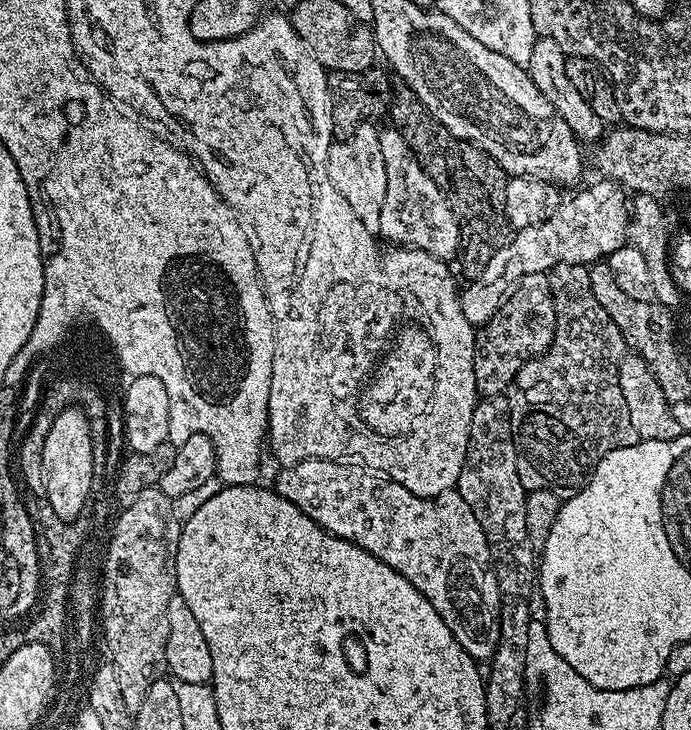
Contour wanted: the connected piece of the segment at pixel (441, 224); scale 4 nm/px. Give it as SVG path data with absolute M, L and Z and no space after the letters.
M396 126L386 128L380 132L382 162L386 162L386 198L382 202L379 235L385 236L388 242L396 246L417 248L423 252L429 252L431 256L441 258L455 257L460 251L460 227L442 194L442 190L428 177L426 170L422 170L418 158L410 150L401 129Z

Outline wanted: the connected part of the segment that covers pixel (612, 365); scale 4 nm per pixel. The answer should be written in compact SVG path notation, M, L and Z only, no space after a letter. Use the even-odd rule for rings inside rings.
M559 264L554 266L551 272L547 273L550 282L550 290L554 298L554 310L556 311L556 337L552 339L552 345L542 355L535 360L526 362L522 370L518 370L516 377L512 379L510 389L510 431L512 434L512 444L516 447L516 473L520 476L520 485L528 492L551 488L553 490L576 490L585 483L586 474L592 469L603 456L610 454L610 450L618 450L622 446L634 446L640 443L638 430L634 430L634 425L630 422L630 410L626 406L626 398L622 398L622 386L618 382L618 370L622 358L626 354L626 345L618 326L614 326L614 318L606 310L602 310L602 305L598 303L598 298L594 298L594 290L590 290L590 274L588 268L583 264Z

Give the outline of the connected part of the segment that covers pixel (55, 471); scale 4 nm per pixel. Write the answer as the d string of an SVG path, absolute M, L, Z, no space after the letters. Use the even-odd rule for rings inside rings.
M71 406L62 410L54 421L43 447L44 463L43 499L58 504L62 517L67 522L74 521L76 515L84 508L88 496L93 495L94 488L88 484L94 478L94 450L91 444L91 422L83 407Z

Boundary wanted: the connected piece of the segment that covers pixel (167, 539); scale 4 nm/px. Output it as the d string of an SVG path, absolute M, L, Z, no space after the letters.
M159 487L147 488L142 490L142 494L138 494L138 498L134 498L134 502L127 505L119 513L119 526L115 526L112 537L106 544L108 553L104 556L104 574L102 570L102 579L98 584L98 624L102 629L104 627L104 640L108 643L108 652L110 655L110 663L114 666L114 670L118 674L118 686L122 690L122 699L125 700L129 712L135 714L142 706L142 698L146 698L146 690L150 690L150 686L154 681L161 679L162 673L166 668L166 638L170 635L170 625L166 618L166 610L170 607L170 598L178 595L176 590L176 555L178 554L178 538L180 537L180 529L182 522L176 517L176 505L173 497L167 496L160 491Z

